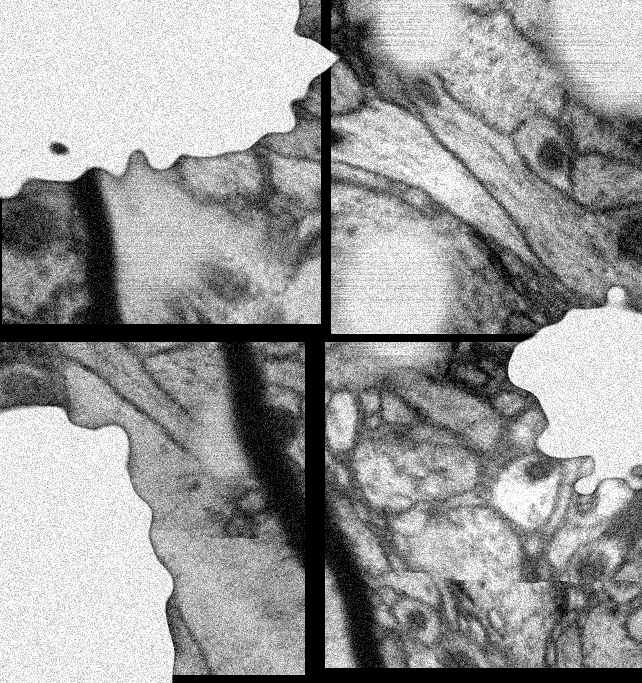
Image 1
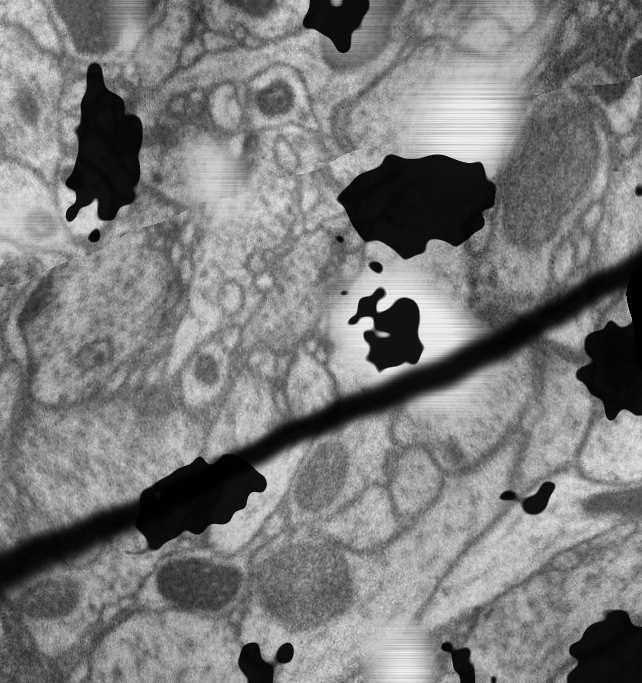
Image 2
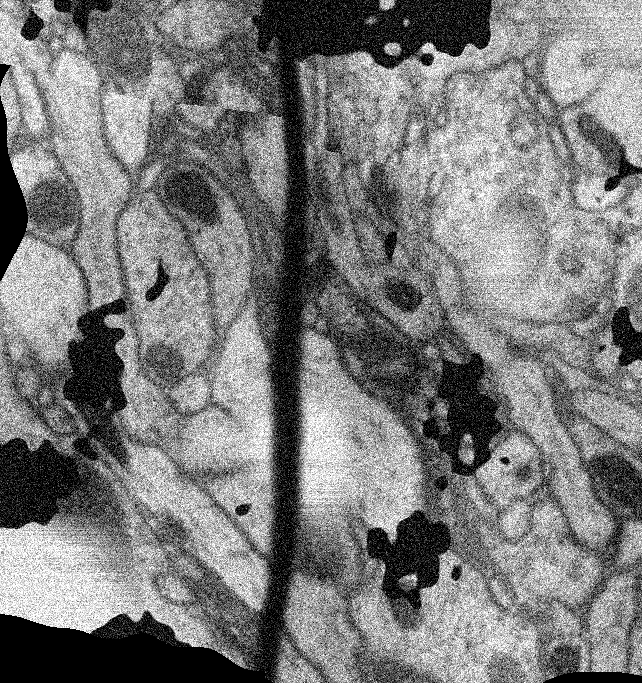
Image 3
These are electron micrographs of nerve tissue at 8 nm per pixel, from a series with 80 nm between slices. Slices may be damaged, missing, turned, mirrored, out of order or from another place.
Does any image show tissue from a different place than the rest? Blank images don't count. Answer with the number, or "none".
none

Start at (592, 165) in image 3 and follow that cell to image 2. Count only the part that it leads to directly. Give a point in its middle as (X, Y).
(24, 210)

